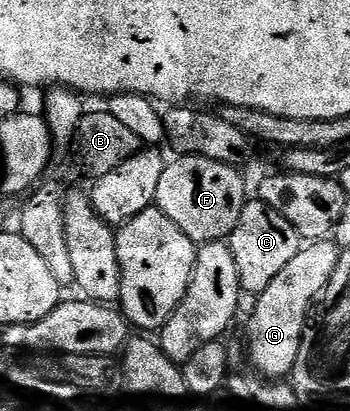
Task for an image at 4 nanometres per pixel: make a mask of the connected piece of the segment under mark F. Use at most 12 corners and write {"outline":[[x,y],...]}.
{"outline":[[177,155],[155,207],[197,246],[227,241],[241,169]]}

